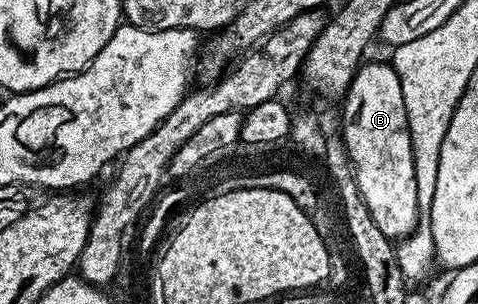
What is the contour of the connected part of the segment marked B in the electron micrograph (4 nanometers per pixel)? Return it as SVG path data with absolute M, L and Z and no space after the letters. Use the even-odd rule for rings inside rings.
M381 61L362 64L345 92L343 104L341 130L371 218L390 239L408 237L417 226L417 188L403 87L392 64L384 65Z

